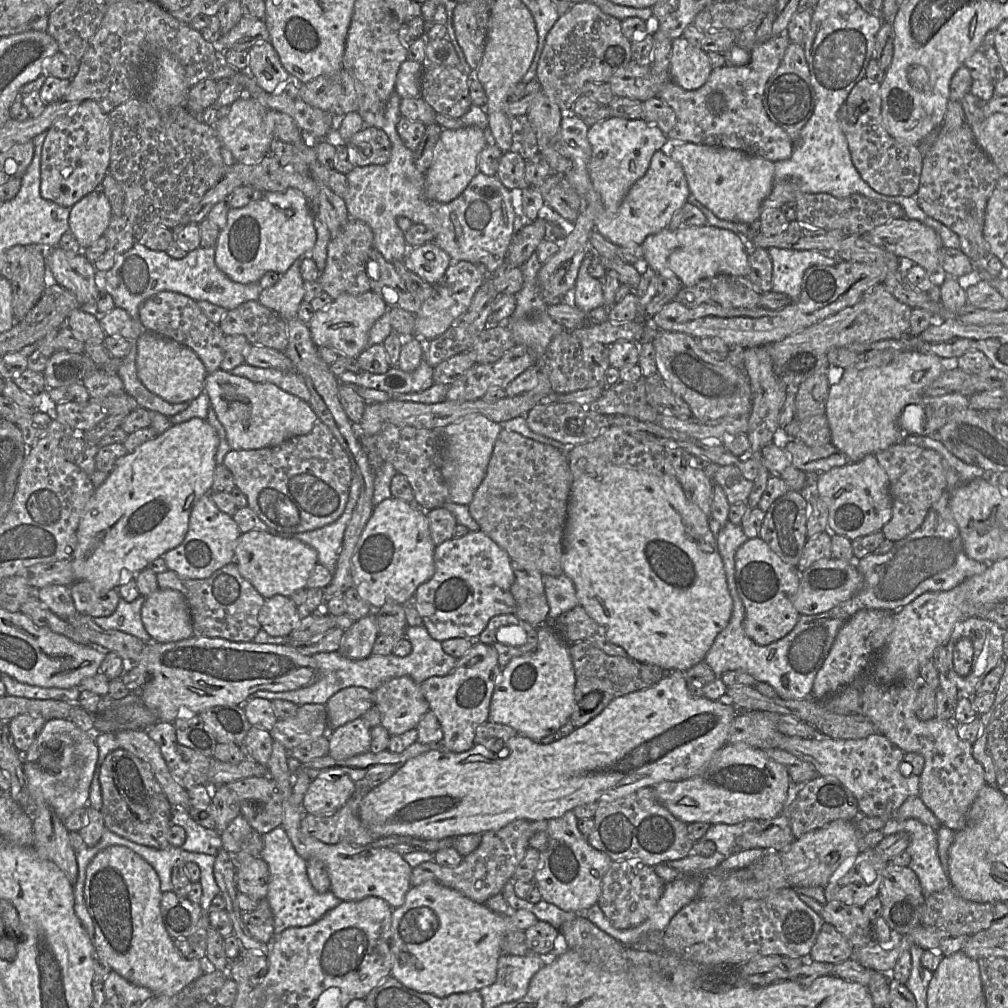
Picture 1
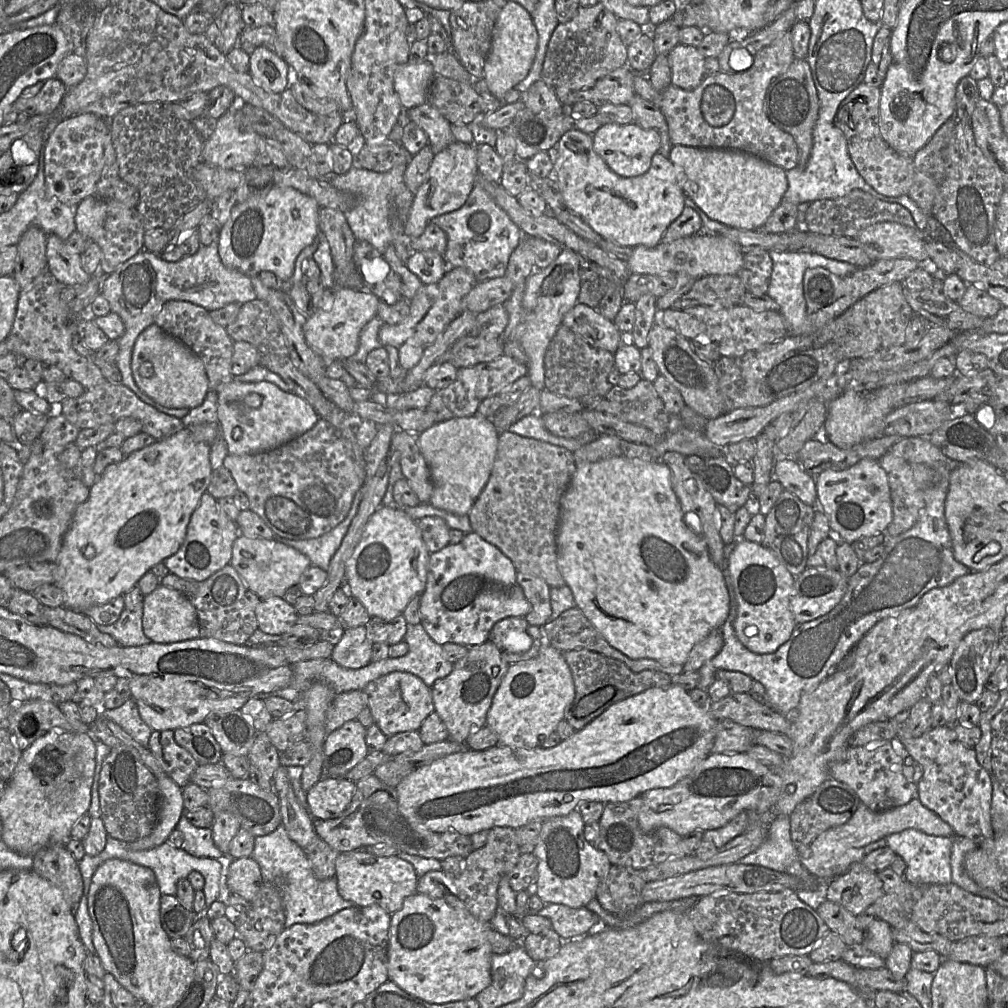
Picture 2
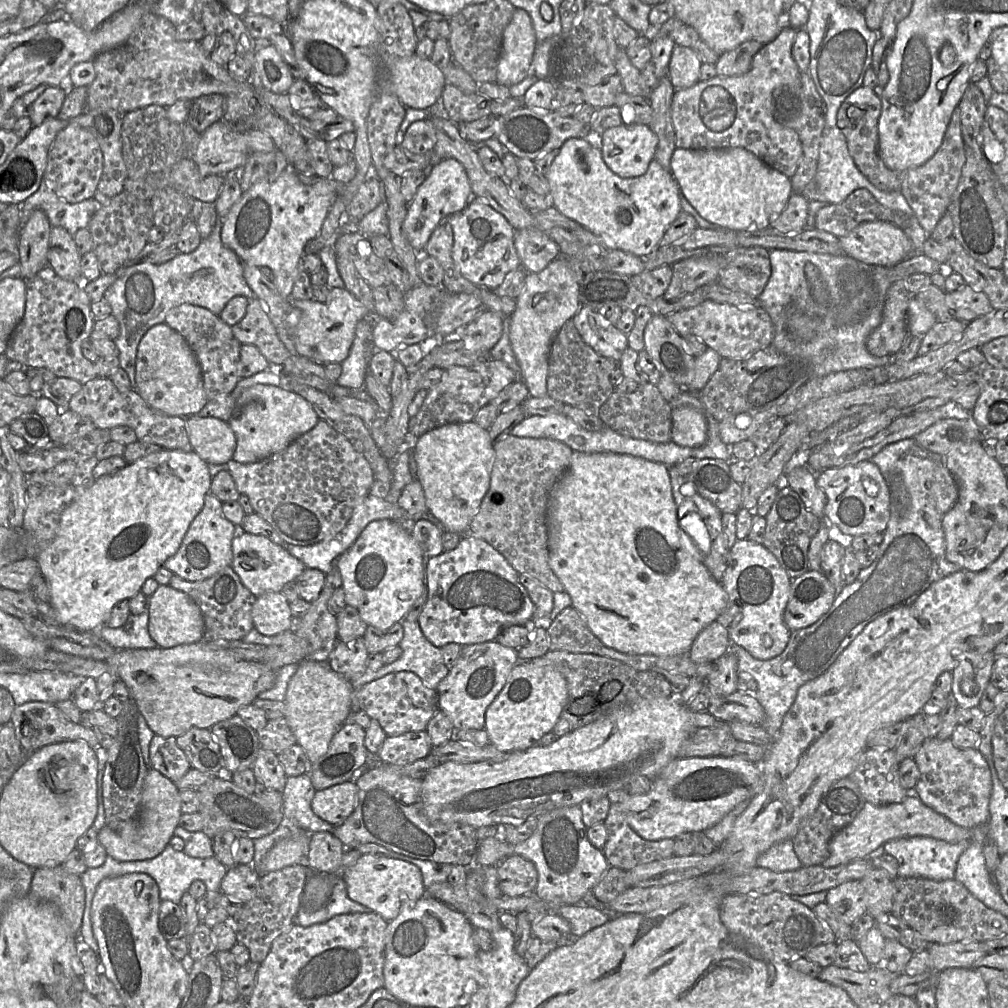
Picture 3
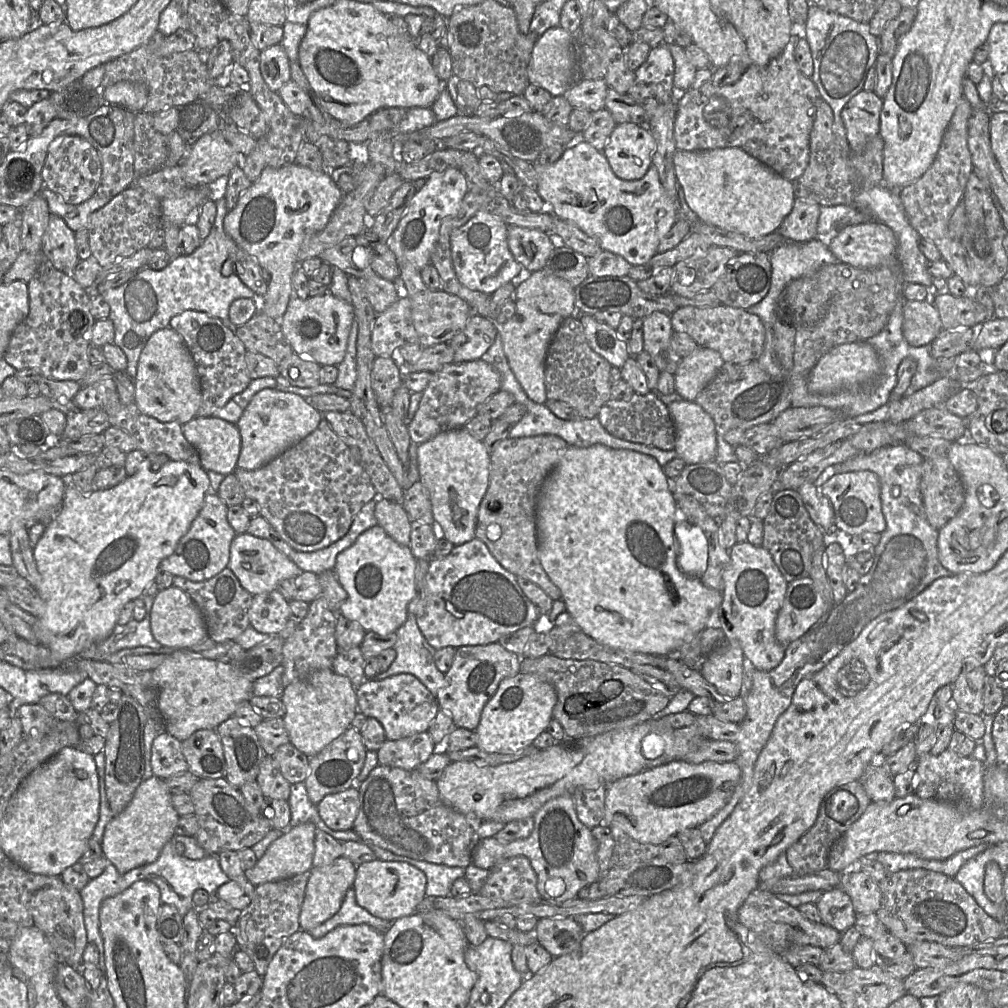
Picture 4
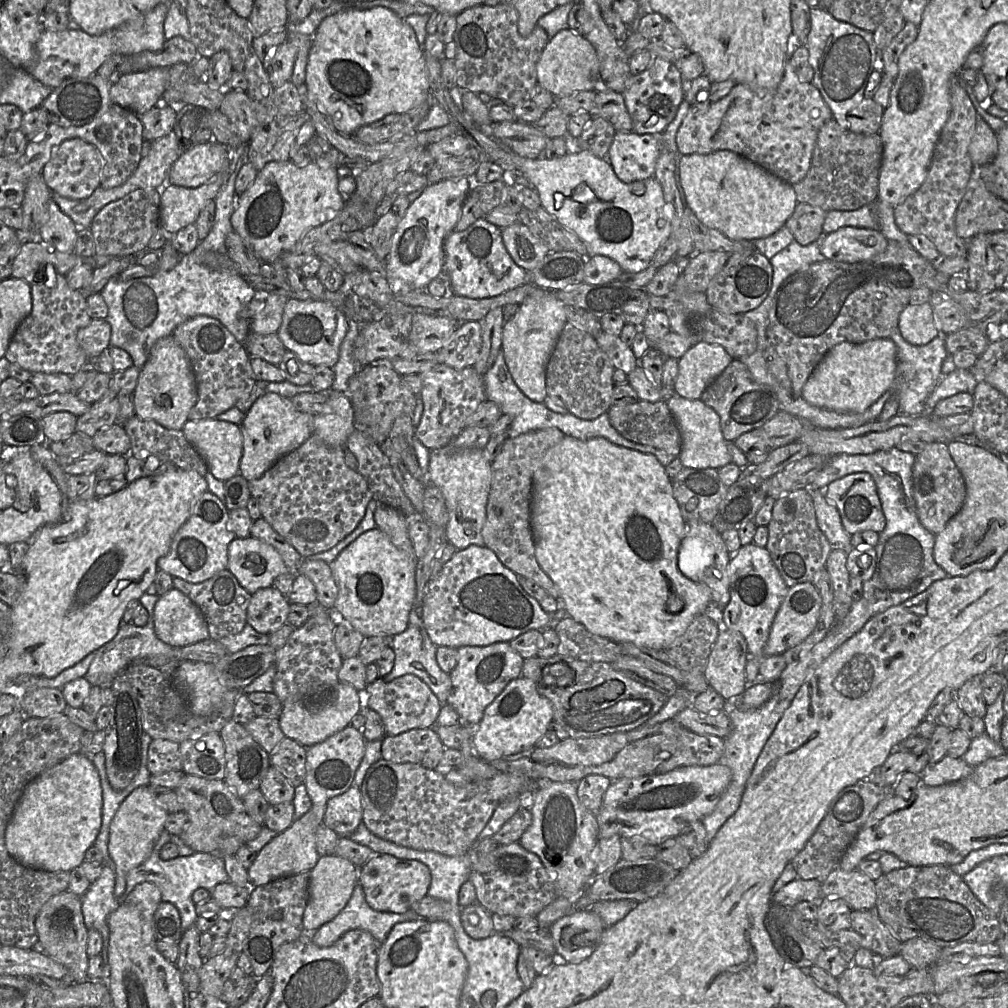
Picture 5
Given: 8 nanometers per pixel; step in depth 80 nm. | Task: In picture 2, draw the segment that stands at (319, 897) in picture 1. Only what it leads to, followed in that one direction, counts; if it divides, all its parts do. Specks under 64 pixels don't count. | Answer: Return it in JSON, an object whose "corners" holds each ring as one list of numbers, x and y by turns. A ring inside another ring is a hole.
{"corners":[[282,824,270,834,255,837,251,857,260,866,263,882,270,882,281,891,285,928,294,924,315,924,354,906,339,894,336,877,320,880,314,875,305,849,289,837]]}

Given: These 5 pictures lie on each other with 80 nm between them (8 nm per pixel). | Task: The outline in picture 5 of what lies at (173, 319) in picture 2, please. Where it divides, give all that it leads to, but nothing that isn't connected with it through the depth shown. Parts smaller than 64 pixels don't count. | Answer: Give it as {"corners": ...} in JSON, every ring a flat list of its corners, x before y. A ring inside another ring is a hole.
{"corners":[[204,315,195,316,178,325,172,335,186,352,196,380,198,399,189,413,188,420,216,418,217,415,236,406,239,400,248,397,257,382,250,365,251,357,244,345,238,342,219,320]]}

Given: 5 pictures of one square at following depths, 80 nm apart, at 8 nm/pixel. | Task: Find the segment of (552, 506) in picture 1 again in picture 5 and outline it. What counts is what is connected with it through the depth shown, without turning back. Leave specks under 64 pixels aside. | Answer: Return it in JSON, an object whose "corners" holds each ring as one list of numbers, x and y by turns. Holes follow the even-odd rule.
{"corners":[[550,427,524,433,516,438,506,439,501,452,492,462,492,480,487,502,487,517,482,529,485,545,496,554,503,565,513,571,516,575,522,575,533,580,555,599,558,599,559,591,551,578,540,567,535,556,535,543,531,528,531,500,535,471,540,466,548,449,556,445,563,437,564,434,559,429]]}

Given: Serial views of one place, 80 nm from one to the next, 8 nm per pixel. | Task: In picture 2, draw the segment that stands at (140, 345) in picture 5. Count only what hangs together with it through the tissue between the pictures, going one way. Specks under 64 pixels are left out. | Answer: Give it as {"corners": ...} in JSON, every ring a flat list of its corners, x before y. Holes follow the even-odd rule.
{"corners":[[218,239,207,246,200,245,194,254,184,256,175,262,167,262,161,258,160,254,143,249,107,277,101,293,108,300,111,311,120,316,125,327,124,334,116,340,119,346,116,364,122,375,121,384,131,389,146,404,180,419,190,409,164,407,143,393,137,386,131,369,132,352,137,337,146,327,154,323,164,303,170,300,188,301,210,312,229,303,243,304,257,299,251,278,222,263,218,254]]}

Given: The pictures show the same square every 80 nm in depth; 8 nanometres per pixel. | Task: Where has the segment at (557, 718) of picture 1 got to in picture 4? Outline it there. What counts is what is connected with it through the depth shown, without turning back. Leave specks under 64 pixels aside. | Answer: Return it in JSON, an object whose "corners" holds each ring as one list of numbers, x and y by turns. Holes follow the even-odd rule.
{"corners":[[519,672,515,676,504,679,482,710,480,723,475,729,478,736,476,746,488,753,514,753,533,745,534,740,542,732,547,731,553,719,556,702,557,694,554,687,532,674]]}

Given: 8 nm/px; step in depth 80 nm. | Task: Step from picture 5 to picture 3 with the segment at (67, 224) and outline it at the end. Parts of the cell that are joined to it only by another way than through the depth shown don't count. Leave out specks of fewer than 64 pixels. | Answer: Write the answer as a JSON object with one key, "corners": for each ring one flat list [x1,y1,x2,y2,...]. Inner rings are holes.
{"corners":[[51,227,47,260,57,275,66,280,82,282,81,258,73,236,63,227]]}

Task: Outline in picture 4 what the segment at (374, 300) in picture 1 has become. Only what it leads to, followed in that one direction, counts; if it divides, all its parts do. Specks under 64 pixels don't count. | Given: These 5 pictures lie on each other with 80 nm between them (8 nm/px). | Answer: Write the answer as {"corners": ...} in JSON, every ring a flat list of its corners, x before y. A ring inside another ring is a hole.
{"corners":[[329,290,322,296,306,299,293,296,280,320,280,325,294,353,302,358,314,360,321,366,338,366,344,360,354,320,355,310,352,303,334,296]]}

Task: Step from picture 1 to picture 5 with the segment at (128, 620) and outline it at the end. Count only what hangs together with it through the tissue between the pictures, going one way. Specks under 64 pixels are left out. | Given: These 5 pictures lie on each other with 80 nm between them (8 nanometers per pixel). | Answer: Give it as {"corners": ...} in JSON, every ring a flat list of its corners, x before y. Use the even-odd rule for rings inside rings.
{"corners":[[146,592,139,598,141,604,148,612,148,621,145,626,139,627,131,623,120,625,116,636,95,651,95,658,90,664,85,678,92,686,99,686,102,689,112,688,115,677,135,663,148,656,167,654,174,647,161,641,154,631,154,608,160,596,149,595]]}

